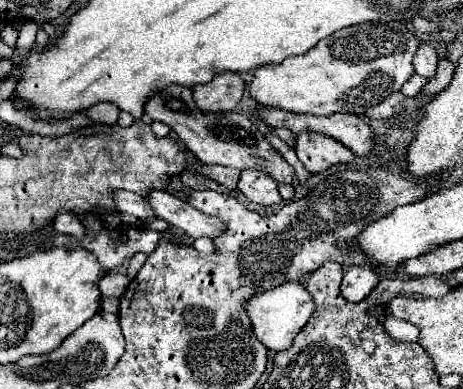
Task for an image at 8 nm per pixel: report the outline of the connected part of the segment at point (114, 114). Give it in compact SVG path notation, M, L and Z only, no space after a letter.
M99 102L82 113L95 123L114 125L118 120L119 109L113 103Z

